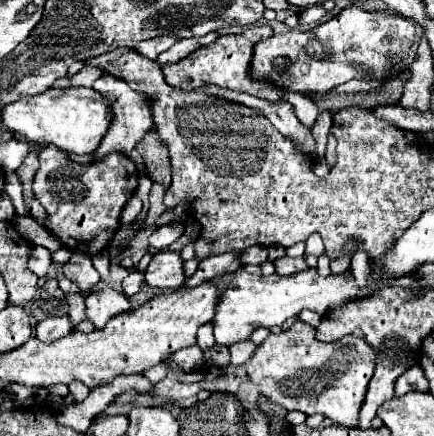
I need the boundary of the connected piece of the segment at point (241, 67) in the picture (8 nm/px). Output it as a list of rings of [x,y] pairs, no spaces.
[[[254,26],[254,28],[248,28],[240,34],[224,34],[216,42],[212,42],[204,48],[198,48],[192,56],[186,56],[186,58],[182,58],[174,64],[164,64],[162,66],[164,78],[172,88],[178,88],[182,92],[198,90],[204,84],[214,84],[214,86],[220,86],[220,88],[228,88],[228,90],[258,96],[258,98],[268,100],[272,104],[282,102],[286,88],[280,88],[270,80],[254,80],[250,76],[250,60],[252,60],[252,54],[254,54],[254,44],[264,40],[264,38],[270,38],[270,36],[272,36],[270,26]]]

